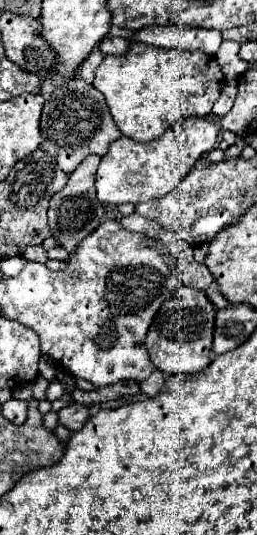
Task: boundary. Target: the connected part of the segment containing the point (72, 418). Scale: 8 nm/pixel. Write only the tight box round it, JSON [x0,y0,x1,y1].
[58,403,90,431]

